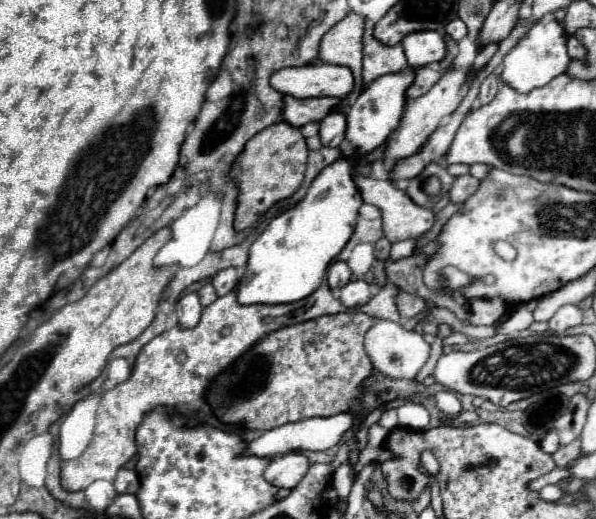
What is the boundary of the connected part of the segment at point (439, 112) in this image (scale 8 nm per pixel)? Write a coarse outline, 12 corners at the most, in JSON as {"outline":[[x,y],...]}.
{"outline":[[451,70],[411,104],[385,148],[393,170],[457,110],[471,70]]}

